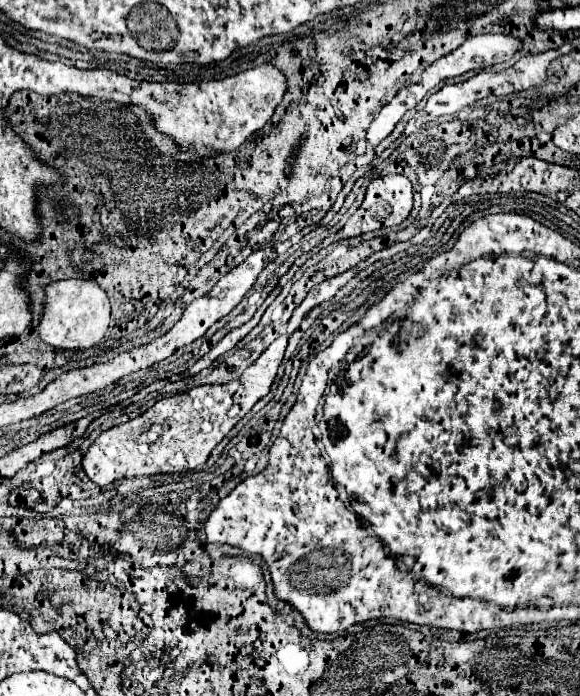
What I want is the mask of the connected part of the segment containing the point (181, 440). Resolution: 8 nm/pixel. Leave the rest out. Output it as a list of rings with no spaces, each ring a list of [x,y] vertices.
[[[319,284],[315,286],[305,300],[295,308],[287,332],[281,334],[259,358],[255,364],[251,364],[239,380],[233,380],[229,384],[205,384],[191,388],[183,394],[167,396],[153,404],[145,414],[113,426],[87,448],[83,454],[81,466],[85,474],[99,486],[107,486],[111,482],[133,478],[133,476],[145,476],[145,474],[165,474],[165,472],[187,472],[201,466],[211,450],[227,436],[227,432],[269,392],[273,378],[277,374],[277,368],[283,360],[283,352],[289,340],[289,334],[299,328],[303,316],[317,304],[329,300],[341,286],[345,284]]]

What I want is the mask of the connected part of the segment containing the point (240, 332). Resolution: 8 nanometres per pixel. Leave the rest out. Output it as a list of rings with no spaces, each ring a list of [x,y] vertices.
[[[265,300],[265,304],[255,312],[255,316],[253,316],[247,324],[243,324],[243,326],[239,326],[239,328],[235,328],[235,330],[231,330],[231,332],[229,332],[229,334],[227,334],[227,336],[217,344],[217,348],[229,348],[229,350],[231,350],[231,348],[233,348],[233,346],[243,338],[243,336],[247,336],[247,334],[257,326],[257,322],[261,320],[263,310],[267,308],[267,302],[269,302],[269,300]]]

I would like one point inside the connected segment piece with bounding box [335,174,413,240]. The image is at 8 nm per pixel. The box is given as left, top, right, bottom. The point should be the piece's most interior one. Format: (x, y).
(388, 201)

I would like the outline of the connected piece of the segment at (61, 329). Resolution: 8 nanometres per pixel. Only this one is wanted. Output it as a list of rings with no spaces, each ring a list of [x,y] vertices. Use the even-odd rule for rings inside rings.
[[[51,284],[47,286],[47,304],[41,324],[37,326],[43,342],[65,350],[87,350],[105,338],[111,322],[107,294],[97,284]]]

